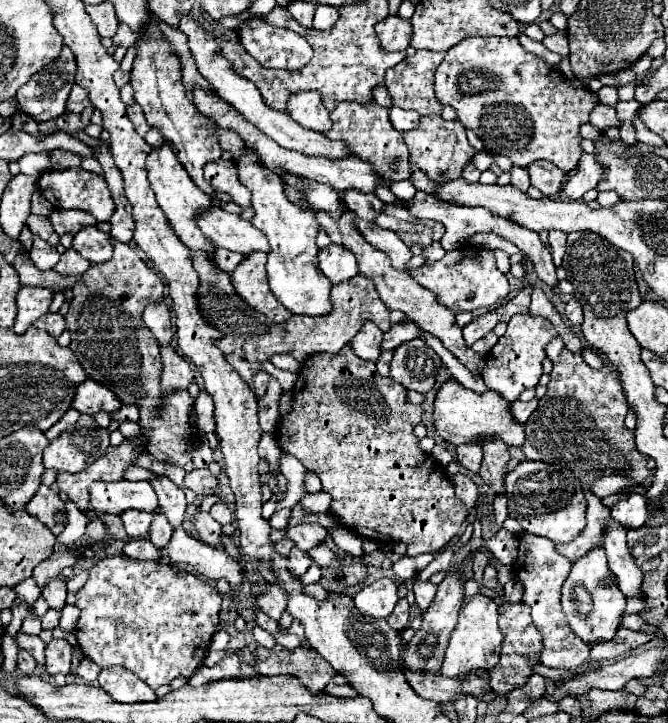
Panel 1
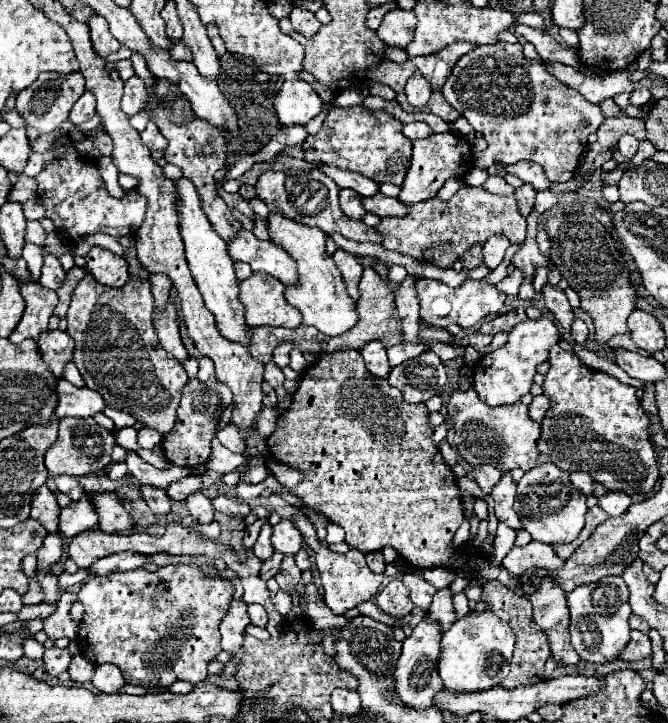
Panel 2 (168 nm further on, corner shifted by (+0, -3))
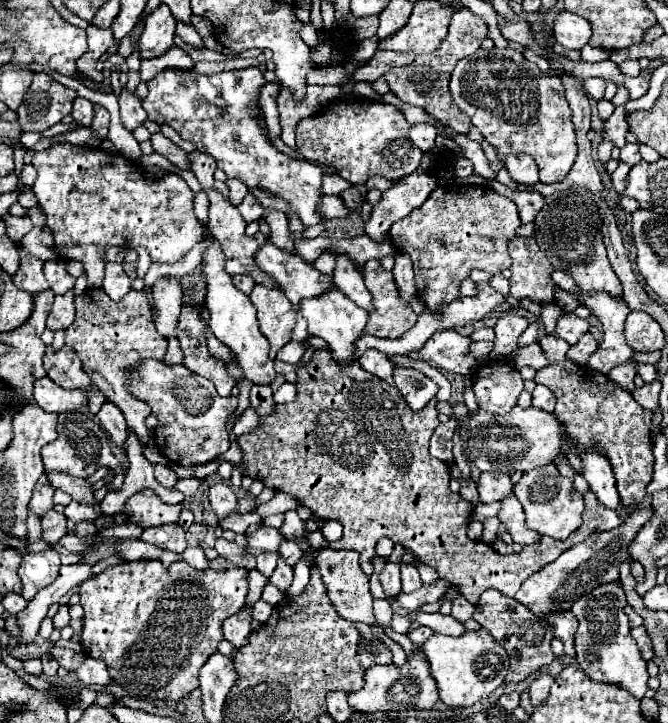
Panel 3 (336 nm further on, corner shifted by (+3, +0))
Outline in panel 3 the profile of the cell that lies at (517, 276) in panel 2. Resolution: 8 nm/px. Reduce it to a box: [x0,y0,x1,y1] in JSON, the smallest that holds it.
[508,236,558,304]

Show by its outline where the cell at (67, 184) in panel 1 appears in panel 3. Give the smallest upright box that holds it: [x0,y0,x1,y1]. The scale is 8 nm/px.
[32,142,204,288]

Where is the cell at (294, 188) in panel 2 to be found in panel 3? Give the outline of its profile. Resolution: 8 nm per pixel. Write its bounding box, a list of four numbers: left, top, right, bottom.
[142,68,322,226]

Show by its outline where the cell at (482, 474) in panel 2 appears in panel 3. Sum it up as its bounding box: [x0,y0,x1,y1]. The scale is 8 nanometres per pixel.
[478,472,514,502]

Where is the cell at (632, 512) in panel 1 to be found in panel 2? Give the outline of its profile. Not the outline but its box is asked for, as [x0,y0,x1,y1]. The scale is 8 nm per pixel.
[599,493,631,517]

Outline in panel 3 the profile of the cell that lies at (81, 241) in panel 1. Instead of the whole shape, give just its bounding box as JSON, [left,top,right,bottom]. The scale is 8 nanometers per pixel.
[102,262,130,302]

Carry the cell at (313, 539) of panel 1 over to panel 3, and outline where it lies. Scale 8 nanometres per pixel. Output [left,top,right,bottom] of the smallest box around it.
[246,524,284,552]

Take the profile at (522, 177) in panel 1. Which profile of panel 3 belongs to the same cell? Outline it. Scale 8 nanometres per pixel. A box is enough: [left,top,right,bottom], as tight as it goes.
[492,180,544,224]

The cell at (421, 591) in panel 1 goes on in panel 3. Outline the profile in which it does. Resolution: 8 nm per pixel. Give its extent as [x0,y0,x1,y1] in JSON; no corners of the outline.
[402,564,422,592]

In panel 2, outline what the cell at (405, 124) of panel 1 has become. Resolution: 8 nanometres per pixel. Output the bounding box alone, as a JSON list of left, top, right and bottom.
[403,121,433,139]

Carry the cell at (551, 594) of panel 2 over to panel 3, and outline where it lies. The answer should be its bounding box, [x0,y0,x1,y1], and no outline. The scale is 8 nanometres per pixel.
[546,612,578,656]

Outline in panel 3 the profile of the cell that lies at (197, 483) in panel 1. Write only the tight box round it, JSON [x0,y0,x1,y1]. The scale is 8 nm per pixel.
[154,464,178,488]

